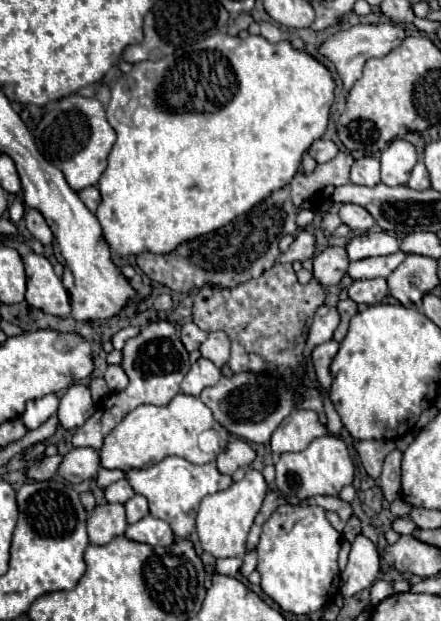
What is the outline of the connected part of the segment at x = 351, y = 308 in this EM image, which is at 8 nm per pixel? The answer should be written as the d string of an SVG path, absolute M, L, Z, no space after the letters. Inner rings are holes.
M351 299L339 301L339 303L337 303L337 311L339 311L339 315L341 315L341 323L339 323L339 327L337 327L335 335L333 335L333 339L343 339L343 337L345 337L345 333L343 333L343 331L347 331L349 319L357 313L357 303L355 303L355 301L351 301Z

